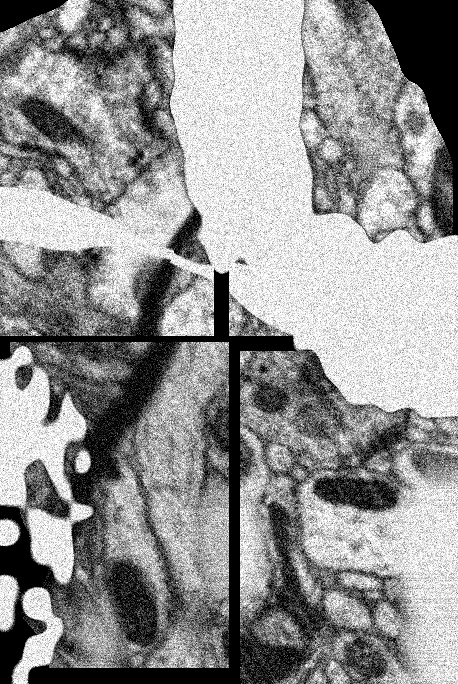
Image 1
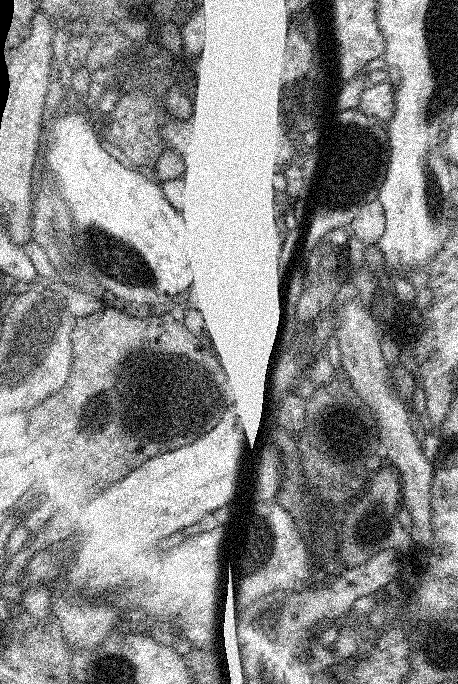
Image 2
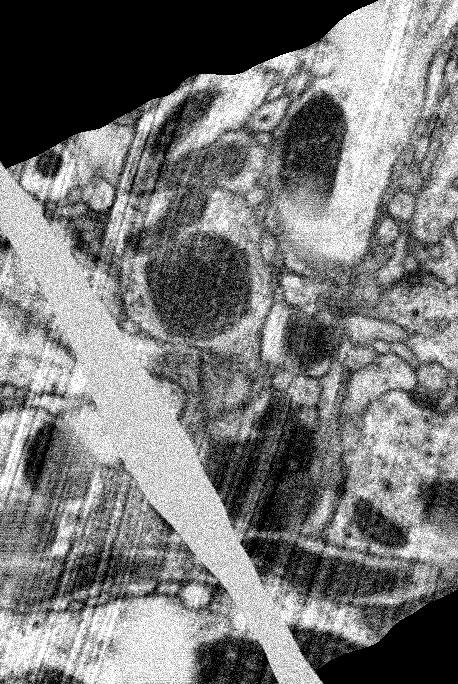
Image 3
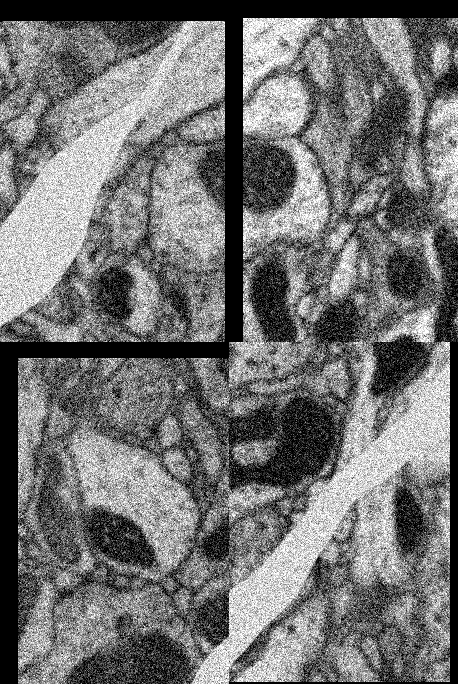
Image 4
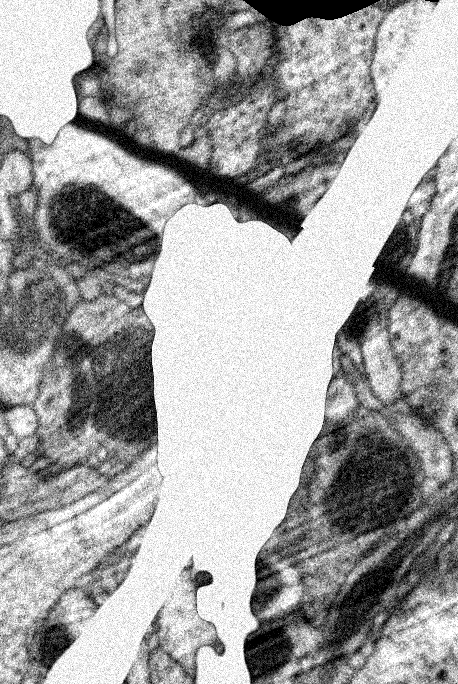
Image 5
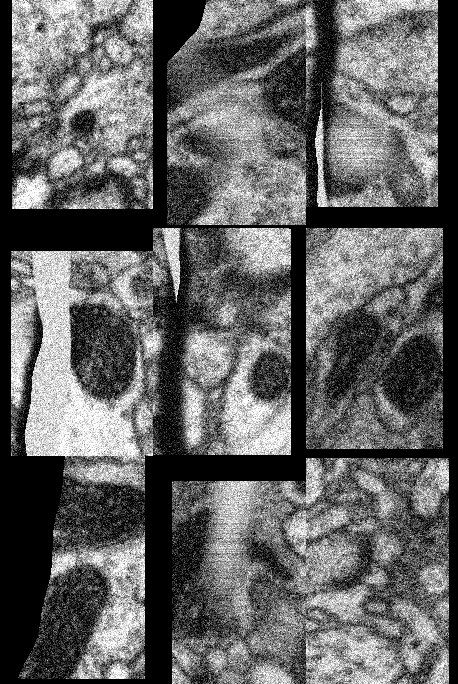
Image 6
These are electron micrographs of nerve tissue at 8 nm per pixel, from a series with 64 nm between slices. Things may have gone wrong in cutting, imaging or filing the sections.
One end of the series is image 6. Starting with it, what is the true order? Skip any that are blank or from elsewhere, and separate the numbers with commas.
6, 3, 5, 2, 4, 1

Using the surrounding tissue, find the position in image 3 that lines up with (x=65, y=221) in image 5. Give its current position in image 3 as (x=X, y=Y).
(x=308, y=133)

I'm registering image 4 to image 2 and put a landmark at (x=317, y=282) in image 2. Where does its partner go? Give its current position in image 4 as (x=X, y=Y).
(x=253, y=551)

